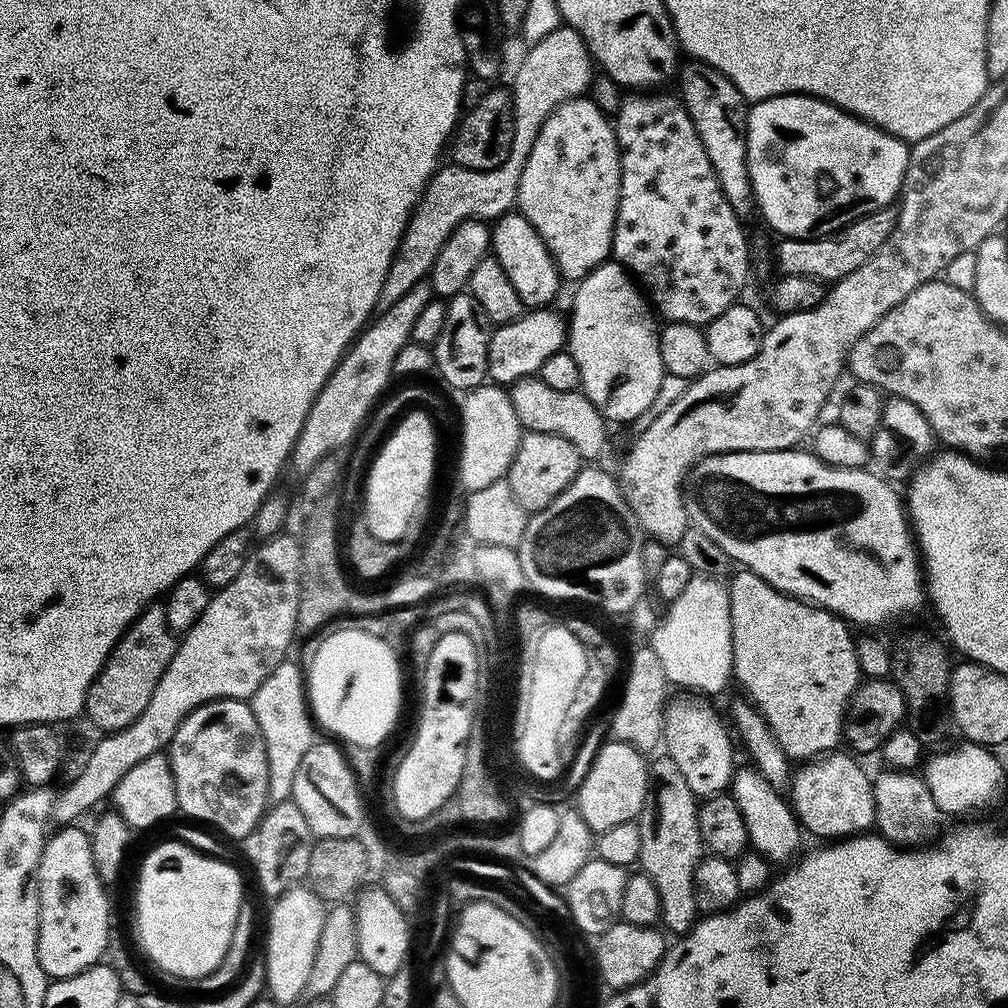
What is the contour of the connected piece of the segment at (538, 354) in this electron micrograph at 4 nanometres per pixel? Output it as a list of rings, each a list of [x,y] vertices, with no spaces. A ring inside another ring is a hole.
[[[531,309],[512,323],[497,325],[492,332],[487,355],[487,377],[498,386],[510,386],[514,381],[537,375],[542,362],[563,351],[567,343],[567,321],[553,309]]]

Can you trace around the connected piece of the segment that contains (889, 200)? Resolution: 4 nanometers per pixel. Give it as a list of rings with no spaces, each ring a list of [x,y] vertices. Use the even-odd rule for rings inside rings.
[[[775,96],[769,100],[755,101],[748,110],[748,133],[746,134],[746,150],[748,151],[748,169],[750,170],[750,182],[756,195],[756,207],[759,215],[764,215],[764,220],[779,235],[794,240],[810,240],[814,236],[828,236],[840,228],[845,228],[850,222],[854,222],[863,216],[869,216],[871,212],[877,212],[879,208],[889,207],[899,197],[900,187],[906,174],[908,165],[909,145],[898,137],[884,132],[880,128],[868,124],[858,116],[850,112],[843,112],[836,104],[828,100],[820,100],[817,96]]]

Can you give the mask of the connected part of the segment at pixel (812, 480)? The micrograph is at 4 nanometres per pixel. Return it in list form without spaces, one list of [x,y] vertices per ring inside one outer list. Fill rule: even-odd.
[[[785,450],[783,452],[723,452],[713,456],[704,456],[694,467],[688,469],[684,477],[684,505],[688,511],[691,527],[702,530],[709,538],[714,538],[722,550],[726,550],[729,561],[736,560],[741,569],[758,574],[770,586],[787,596],[794,596],[798,600],[806,600],[809,604],[824,608],[827,612],[834,612],[849,625],[861,624],[864,630],[876,630],[907,612],[916,612],[926,604],[926,577],[922,571],[922,557],[918,551],[912,525],[908,519],[905,501],[895,492],[893,485],[883,476],[872,470],[859,468],[846,470],[835,468],[822,462],[811,451]]]

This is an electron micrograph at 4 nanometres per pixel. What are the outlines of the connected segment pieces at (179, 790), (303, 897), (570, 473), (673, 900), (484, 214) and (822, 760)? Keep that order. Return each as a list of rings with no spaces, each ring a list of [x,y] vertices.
[[[212,700],[198,706],[178,726],[166,755],[172,763],[177,809],[192,820],[213,824],[232,840],[247,840],[270,802],[267,744],[251,703]]]
[[[308,886],[289,888],[275,897],[273,904],[276,905],[268,916],[268,952],[264,956],[266,992],[277,1005],[284,1006],[305,995],[314,954],[318,950],[318,938],[322,934],[326,904]]]
[[[524,432],[508,467],[506,479],[510,494],[527,514],[540,512],[550,506],[550,502],[554,502],[554,498],[558,498],[558,494],[562,494],[566,486],[570,486],[570,482],[574,482],[581,467],[578,450],[574,450],[574,445],[566,442],[566,438],[558,438],[558,434]]]
[[[660,754],[656,761],[651,761],[648,801],[638,817],[642,834],[642,850],[638,864],[658,890],[660,919],[669,933],[686,933],[698,919],[692,878],[696,865],[702,859],[705,846],[700,840],[697,807],[698,797],[686,784],[685,775],[678,770],[677,763],[667,754]]]
[[[561,25],[525,52],[516,70],[514,84],[510,86],[514,114],[510,154],[502,166],[494,170],[476,171],[455,164],[444,164],[433,173],[408,220],[398,250],[390,262],[390,270],[386,270],[386,282],[382,282],[376,303],[377,313],[390,310],[390,306],[394,306],[402,294],[408,293],[431,273],[434,258],[438,258],[438,250],[442,250],[446,238],[450,238],[450,234],[461,222],[492,222],[515,207],[522,170],[525,169],[526,158],[530,156],[542,123],[558,105],[567,100],[579,99],[589,91],[594,77],[594,61],[581,36],[573,28]]]
[[[840,751],[801,763],[793,771],[790,789],[790,803],[801,829],[807,835],[809,832],[812,836],[825,836],[823,839],[828,842],[867,833],[876,822],[873,777],[870,772],[868,776],[855,755]]]

